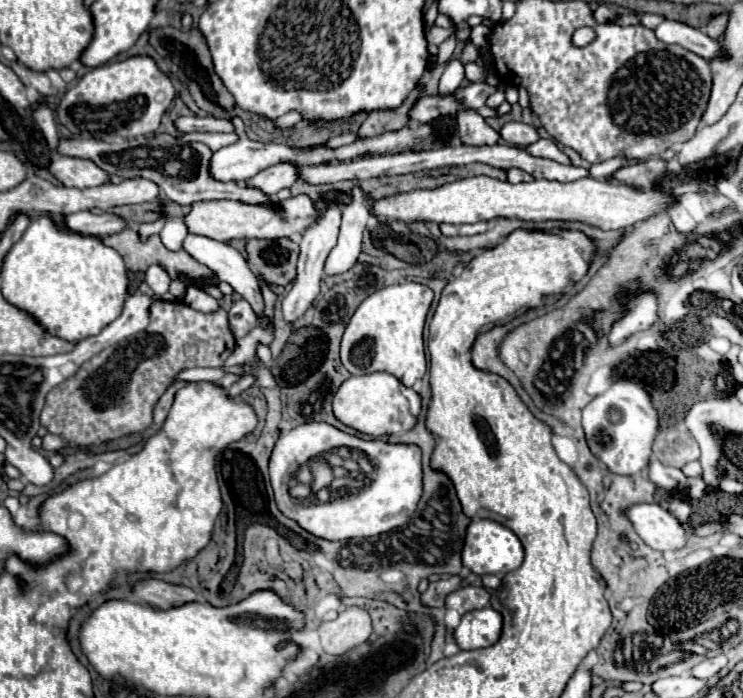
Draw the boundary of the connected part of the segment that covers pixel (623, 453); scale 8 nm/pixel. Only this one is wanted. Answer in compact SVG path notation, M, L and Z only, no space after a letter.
M636 381L618 383L616 393L602 393L594 397L582 411L582 427L594 457L598 457L612 473L636 475L652 455L652 441L658 431L658 413L650 401L648 391Z

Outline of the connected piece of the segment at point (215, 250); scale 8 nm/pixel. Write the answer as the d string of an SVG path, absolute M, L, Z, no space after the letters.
M188 233L182 247L198 263L210 267L220 281L232 285L234 291L240 293L256 313L262 311L262 295L258 291L258 279L254 279L254 273L250 271L246 259L234 247L196 233Z

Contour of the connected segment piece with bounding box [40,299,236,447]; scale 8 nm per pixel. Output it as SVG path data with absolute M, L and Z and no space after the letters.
M154 299L150 305L150 323L146 331L124 339L112 351L100 351L98 355L88 359L74 377L56 385L46 397L44 409L40 413L40 423L48 429L48 433L54 433L64 441L76 443L80 447L100 445L104 441L112 441L130 433L140 433L152 425L152 409L180 371L190 367L224 365L224 361L234 351L234 343L236 339L228 327L228 315L222 307L216 313L204 315L184 303Z

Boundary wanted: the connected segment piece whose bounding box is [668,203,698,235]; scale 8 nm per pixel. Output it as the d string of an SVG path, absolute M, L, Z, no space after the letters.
M678 203L678 207L670 207L668 217L670 217L670 221L674 223L674 227L676 227L678 233L688 235L688 233L692 233L692 231L698 227L698 223L692 221L692 217L690 217L686 211L682 211L680 203Z

